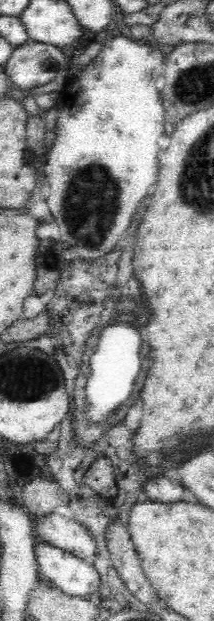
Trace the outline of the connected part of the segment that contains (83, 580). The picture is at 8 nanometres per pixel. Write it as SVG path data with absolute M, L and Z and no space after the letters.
M36 543L36 563L41 579L69 597L88 599L102 587L98 569L92 561L79 560L69 551Z

